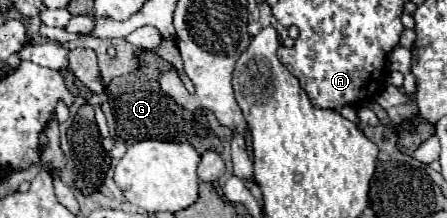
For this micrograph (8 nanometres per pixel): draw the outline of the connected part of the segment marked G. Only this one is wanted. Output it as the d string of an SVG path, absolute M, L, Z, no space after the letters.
M145 50L139 58L139 66L131 74L113 78L109 82L107 98L109 98L109 104L115 114L117 138L127 144L135 144L139 140L149 140L149 138L167 140L167 142L183 142L185 140L199 154L203 154L205 150L215 150L217 154L221 154L223 152L221 140L211 132L207 118L201 114L183 110L173 98L163 94L159 90L159 86L155 86L155 74L159 70L169 70L169 68L171 68L169 62L161 60L155 52Z

